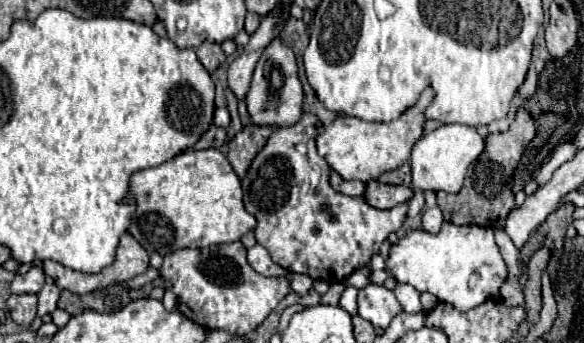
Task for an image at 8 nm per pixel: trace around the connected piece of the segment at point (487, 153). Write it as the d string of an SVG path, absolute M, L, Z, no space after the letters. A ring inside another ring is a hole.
M519 108L517 118L505 132L489 134L485 140L485 150L477 158L477 162L471 166L467 172L465 184L457 196L437 192L437 204L443 212L443 218L451 224L477 224L477 226L493 226L499 216L507 214L513 208L513 196L511 196L511 186L513 186L513 170L517 168L521 154L525 146L533 140L535 136L535 122L529 116L527 110Z

